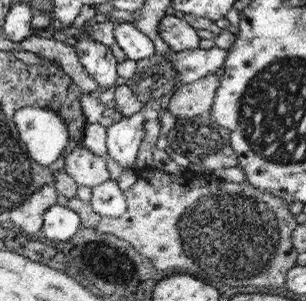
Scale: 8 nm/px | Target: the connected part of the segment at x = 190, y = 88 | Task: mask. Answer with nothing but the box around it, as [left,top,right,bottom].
[166,75,219,118]

